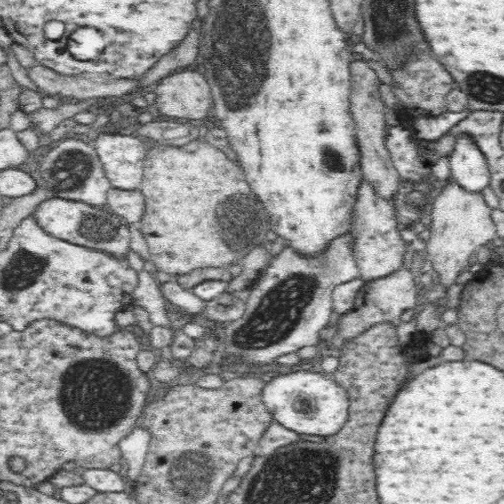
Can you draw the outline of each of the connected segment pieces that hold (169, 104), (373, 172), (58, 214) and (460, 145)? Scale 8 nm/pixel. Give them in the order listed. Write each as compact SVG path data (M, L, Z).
M182 68L170 73L154 85L154 112L174 118L192 120L209 116L210 90L204 76L196 70Z
M353 60L349 70L352 78L352 92L348 98L349 111L354 121L354 139L356 139L356 146L359 150L359 163L362 169L363 182L370 185L374 189L374 193L382 197L382 199L394 202L399 193L402 178L393 167L390 155L386 147L384 147L384 128L386 128L384 114L386 106L376 90L379 80L366 61Z
M49 194L46 199L36 204L31 216L36 224L50 236L67 240L71 244L108 250L114 255L127 255L126 250L128 250L130 243L128 226L113 212L110 212L107 206L58 198Z
M461 136L448 157L451 172L450 181L456 183L460 190L468 193L480 193L490 182L488 165L478 147Z

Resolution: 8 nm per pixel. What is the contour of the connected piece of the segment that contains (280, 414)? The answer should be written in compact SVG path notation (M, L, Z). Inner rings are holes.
M292 372L273 377L267 376L261 399L273 414L274 421L298 434L334 436L347 420L348 396L330 376L314 372Z

